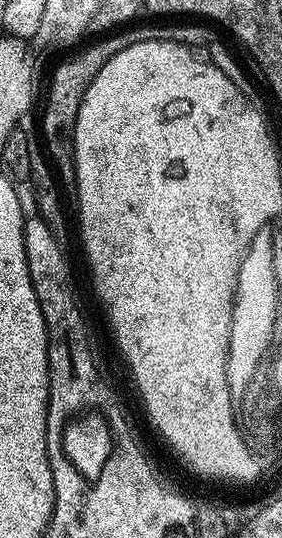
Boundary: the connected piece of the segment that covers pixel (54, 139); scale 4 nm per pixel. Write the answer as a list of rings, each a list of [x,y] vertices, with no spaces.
[[[190,23],[194,25],[134,25],[131,29],[122,29],[119,33],[114,33],[111,37],[106,37],[103,41],[98,41],[95,45],[90,45],[87,49],[82,49],[79,53],[74,53],[71,57],[63,59],[58,64],[48,85],[48,95],[44,105],[42,115],[42,133],[40,132],[43,146],[47,156],[53,161],[61,182],[74,181],[74,132],[76,131],[76,119],[80,112],[80,103],[84,99],[84,91],[96,79],[100,67],[108,63],[112,55],[124,51],[124,47],[132,47],[132,43],[141,41],[175,41],[181,45],[191,47],[205,46],[216,36],[215,30],[206,23]]]

